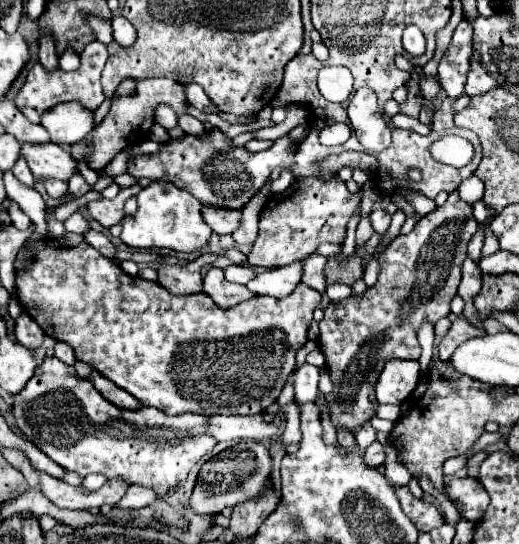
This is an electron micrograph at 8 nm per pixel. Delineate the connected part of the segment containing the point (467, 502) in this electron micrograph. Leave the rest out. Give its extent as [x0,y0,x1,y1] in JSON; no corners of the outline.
[444,477,490,523]

